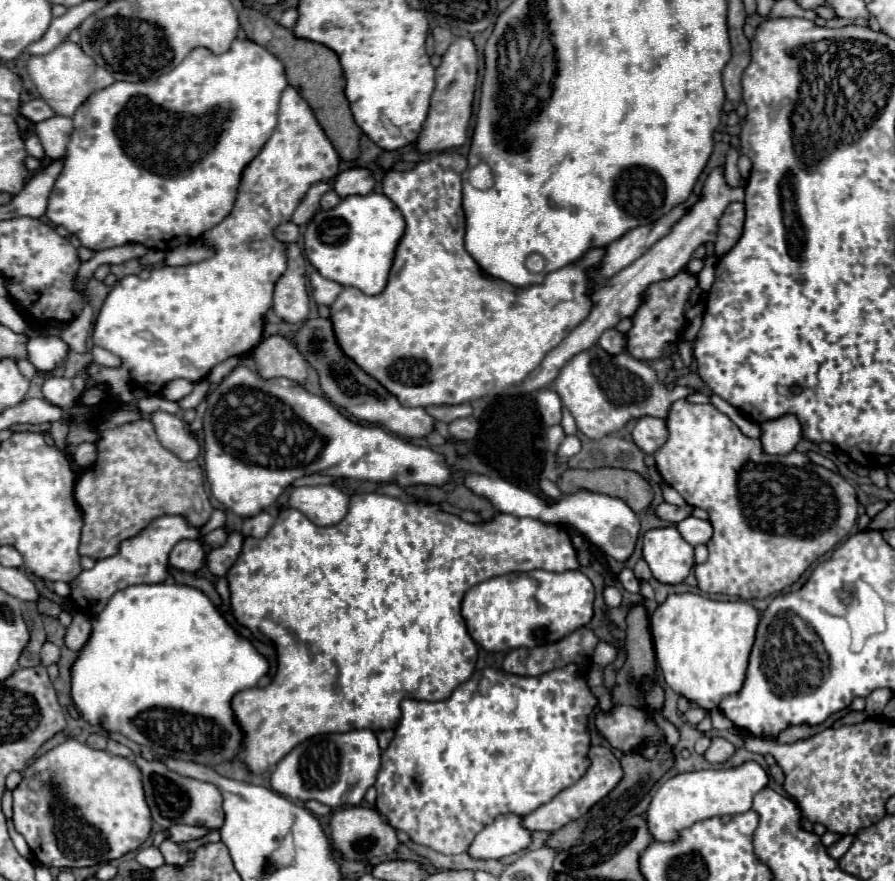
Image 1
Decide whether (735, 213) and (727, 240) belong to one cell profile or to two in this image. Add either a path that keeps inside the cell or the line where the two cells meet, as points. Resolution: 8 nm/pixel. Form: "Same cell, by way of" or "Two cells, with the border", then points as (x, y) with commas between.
Same cell, by way of (730, 241)

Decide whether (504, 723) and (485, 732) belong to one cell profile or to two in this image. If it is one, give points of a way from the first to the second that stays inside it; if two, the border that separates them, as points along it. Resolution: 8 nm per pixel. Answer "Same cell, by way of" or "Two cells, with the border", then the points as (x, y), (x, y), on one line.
Same cell, by way of (494, 721)

